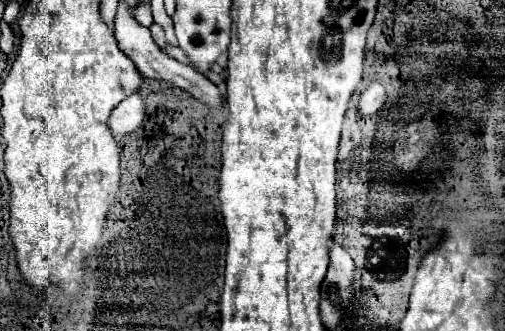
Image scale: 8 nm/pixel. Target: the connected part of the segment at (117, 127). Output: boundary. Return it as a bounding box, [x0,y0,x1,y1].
[108,93,144,135]

